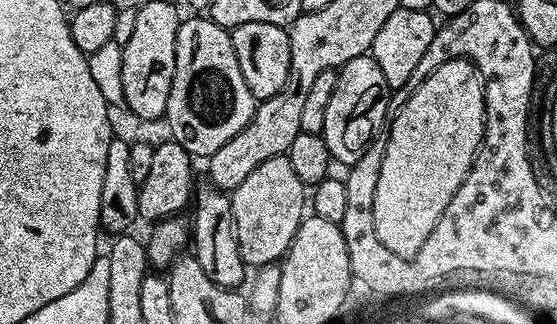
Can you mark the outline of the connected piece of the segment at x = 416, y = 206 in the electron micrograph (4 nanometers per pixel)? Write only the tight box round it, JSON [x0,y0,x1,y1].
[371,58,486,258]

